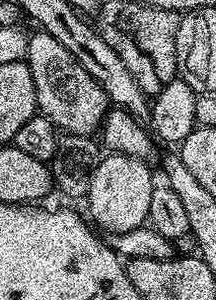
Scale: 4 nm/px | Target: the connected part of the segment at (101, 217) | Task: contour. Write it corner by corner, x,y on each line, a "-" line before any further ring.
110,153
102,158
90,186
88,204
90,203
91,217
89,218
95,224
98,222
104,230
110,231
109,233
143,226
148,220
148,204
152,202
152,193
156,186
150,165
147,160
137,159
131,155

